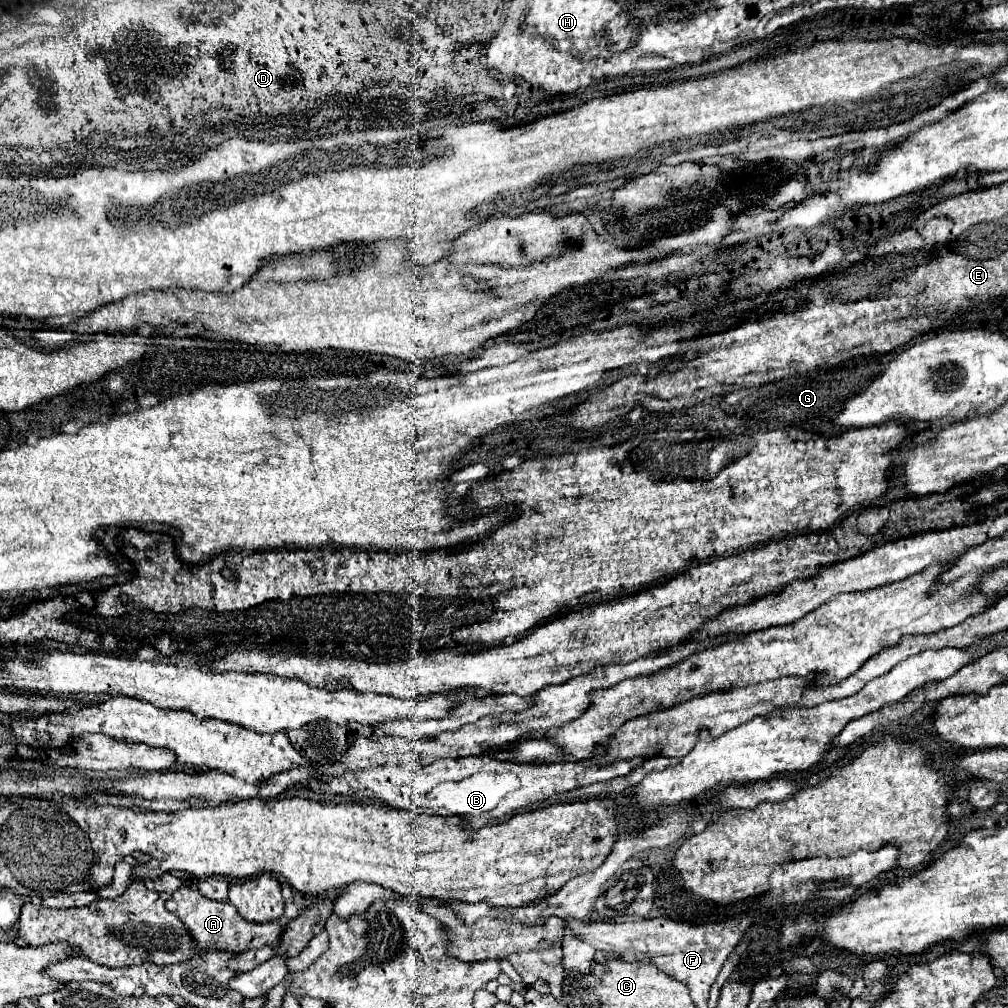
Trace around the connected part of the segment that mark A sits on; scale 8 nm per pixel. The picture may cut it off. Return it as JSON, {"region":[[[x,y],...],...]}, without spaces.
{"region":[[[180,887],[168,901],[166,901],[166,909],[174,915],[180,917],[180,921],[184,921],[184,925],[188,925],[196,945],[200,951],[210,951],[210,949],[230,949],[234,953],[244,953],[246,949],[258,949],[264,945],[276,945],[284,927],[282,923],[276,921],[266,921],[266,923],[254,923],[254,921],[246,921],[244,917],[238,915],[238,911],[234,909],[234,905],[230,903],[220,903],[220,901],[212,901],[206,899],[202,893],[190,889],[190,887]]]}

